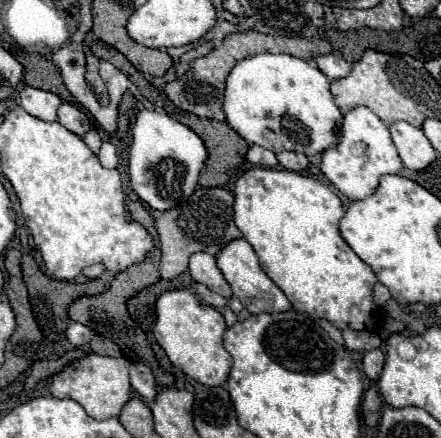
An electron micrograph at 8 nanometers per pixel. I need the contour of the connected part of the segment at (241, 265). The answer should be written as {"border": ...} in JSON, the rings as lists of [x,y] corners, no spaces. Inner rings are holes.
{"border":[[[235,239],[229,245],[225,245],[225,249],[221,249],[221,253],[217,255],[217,265],[221,269],[221,273],[225,275],[227,283],[233,289],[233,295],[243,303],[243,307],[251,313],[281,313],[281,311],[289,311],[291,303],[285,297],[285,293],[263,273],[259,259],[253,251],[253,247],[245,241],[245,239]]]}

